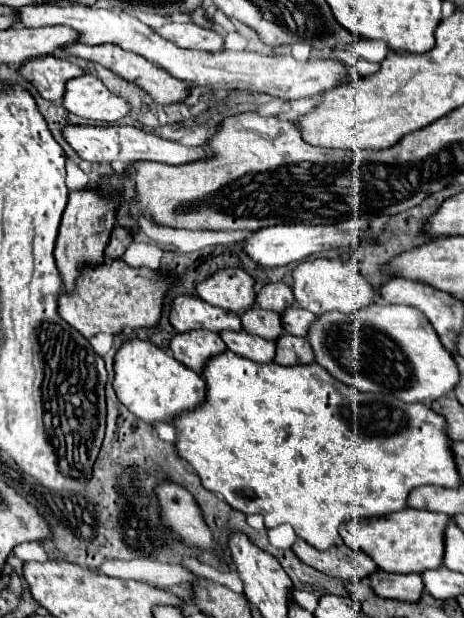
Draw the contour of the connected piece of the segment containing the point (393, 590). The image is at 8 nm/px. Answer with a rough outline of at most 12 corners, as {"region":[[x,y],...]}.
{"region":[[376,570],[370,584],[376,596],[420,602],[420,574]]}

